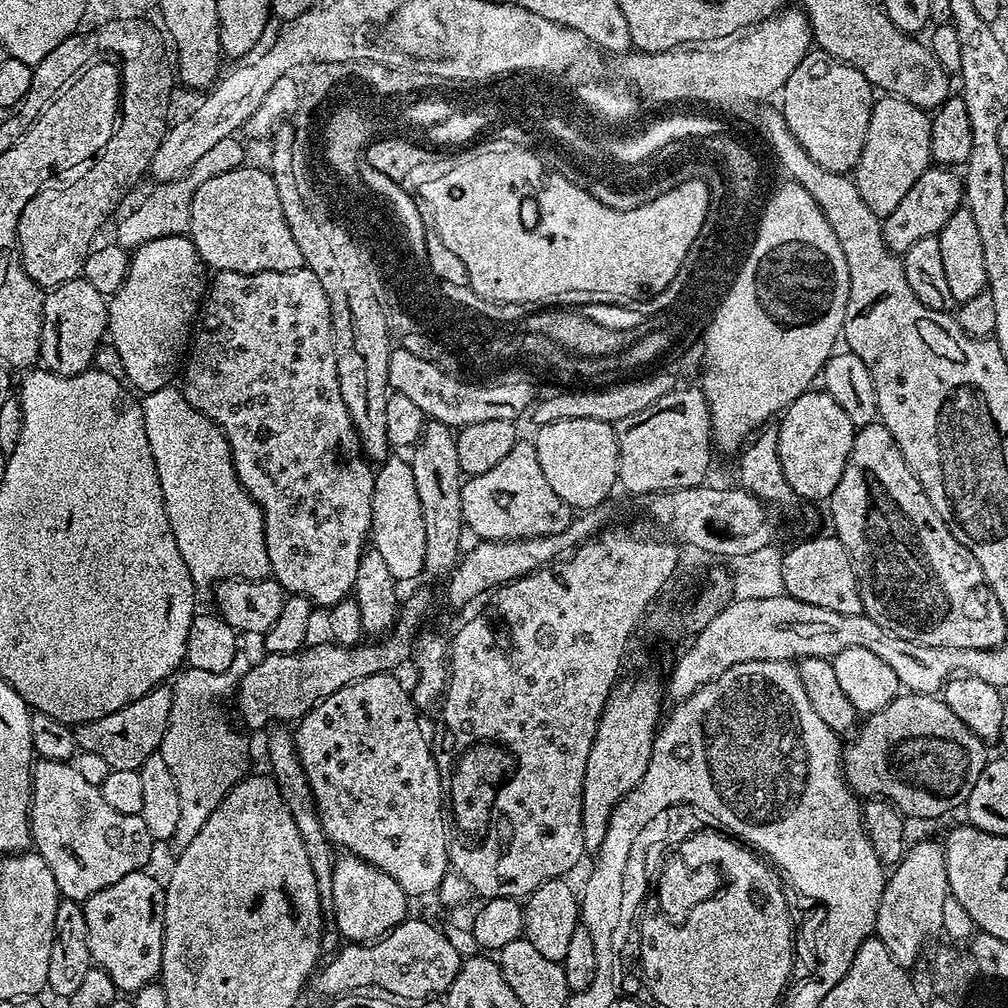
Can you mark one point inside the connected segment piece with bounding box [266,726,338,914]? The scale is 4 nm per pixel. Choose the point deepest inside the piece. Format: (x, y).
(290, 776)

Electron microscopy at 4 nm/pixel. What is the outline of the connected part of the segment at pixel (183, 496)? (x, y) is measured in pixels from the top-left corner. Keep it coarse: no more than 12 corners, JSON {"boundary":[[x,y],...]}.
{"boundary":[[179,387],[140,405],[197,589],[267,580],[264,515]]}

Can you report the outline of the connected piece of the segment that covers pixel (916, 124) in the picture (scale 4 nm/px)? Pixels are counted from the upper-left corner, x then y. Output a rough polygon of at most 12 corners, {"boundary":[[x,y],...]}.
{"boundary":[[872,105],[854,169],[862,202],[888,216],[933,163],[929,113]]}

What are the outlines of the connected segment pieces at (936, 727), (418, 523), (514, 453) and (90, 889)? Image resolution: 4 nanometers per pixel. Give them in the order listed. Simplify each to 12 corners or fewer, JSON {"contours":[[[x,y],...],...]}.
{"contours":[[[936,694],[895,696],[842,748],[848,787],[932,820],[990,759]],[[400,454],[375,469],[370,544],[398,582],[425,571],[414,470]],[[531,439],[461,486],[480,540],[557,536],[574,510]],[[37,759],[29,828],[63,899],[145,869],[154,841],[72,764]]]}

